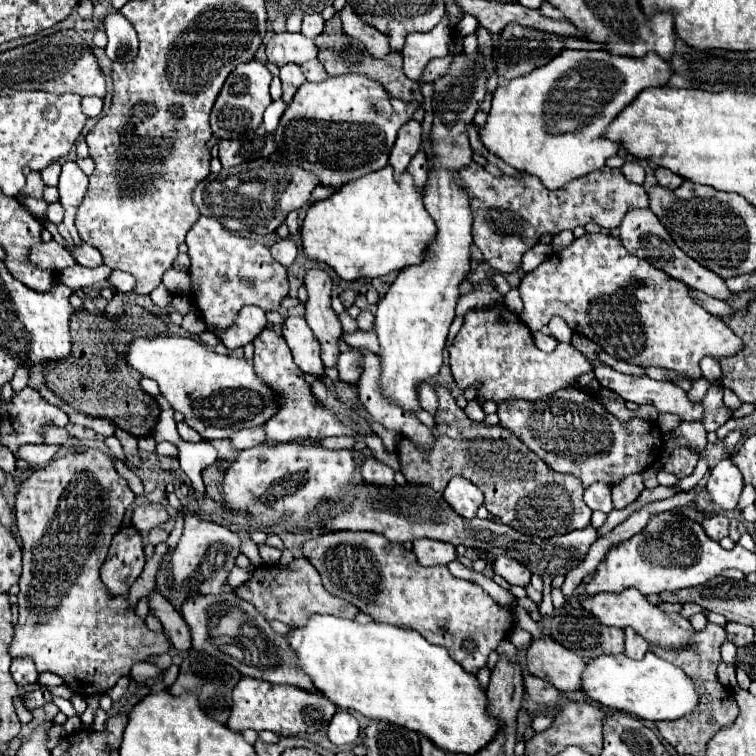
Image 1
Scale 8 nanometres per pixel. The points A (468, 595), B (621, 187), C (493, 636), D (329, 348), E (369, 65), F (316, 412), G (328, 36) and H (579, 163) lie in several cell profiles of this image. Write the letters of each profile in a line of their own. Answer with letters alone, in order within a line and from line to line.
A C
B
D
E G
F
H

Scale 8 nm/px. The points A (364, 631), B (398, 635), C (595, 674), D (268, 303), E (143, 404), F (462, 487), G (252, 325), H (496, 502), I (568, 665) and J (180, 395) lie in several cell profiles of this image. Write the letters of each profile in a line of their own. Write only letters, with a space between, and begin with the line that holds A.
A B
C
D
E
F
G
H
I
J

